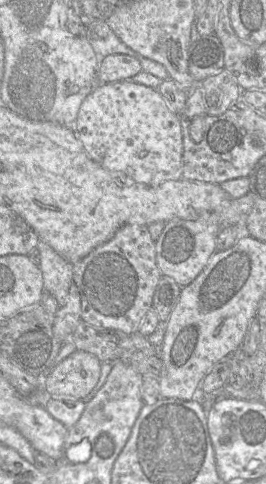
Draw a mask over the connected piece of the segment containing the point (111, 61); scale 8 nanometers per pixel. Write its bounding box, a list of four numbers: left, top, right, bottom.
[97,54,142,84]

